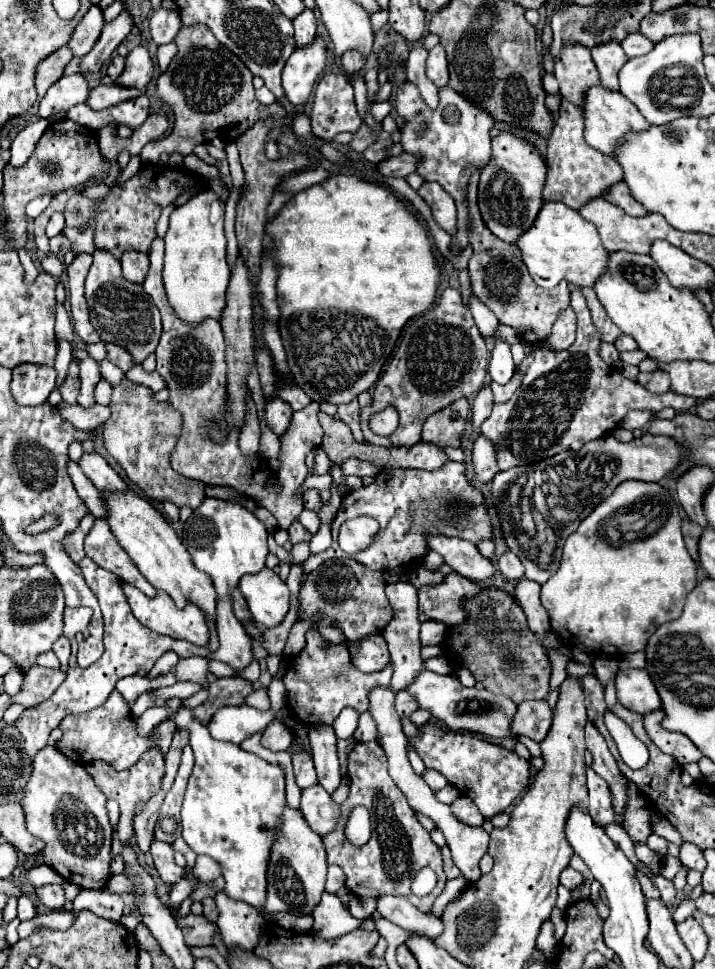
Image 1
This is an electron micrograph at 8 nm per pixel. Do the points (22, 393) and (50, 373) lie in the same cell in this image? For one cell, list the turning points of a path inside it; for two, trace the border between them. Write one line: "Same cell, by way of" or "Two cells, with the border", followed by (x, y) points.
Same cell, by way of (48, 385)

